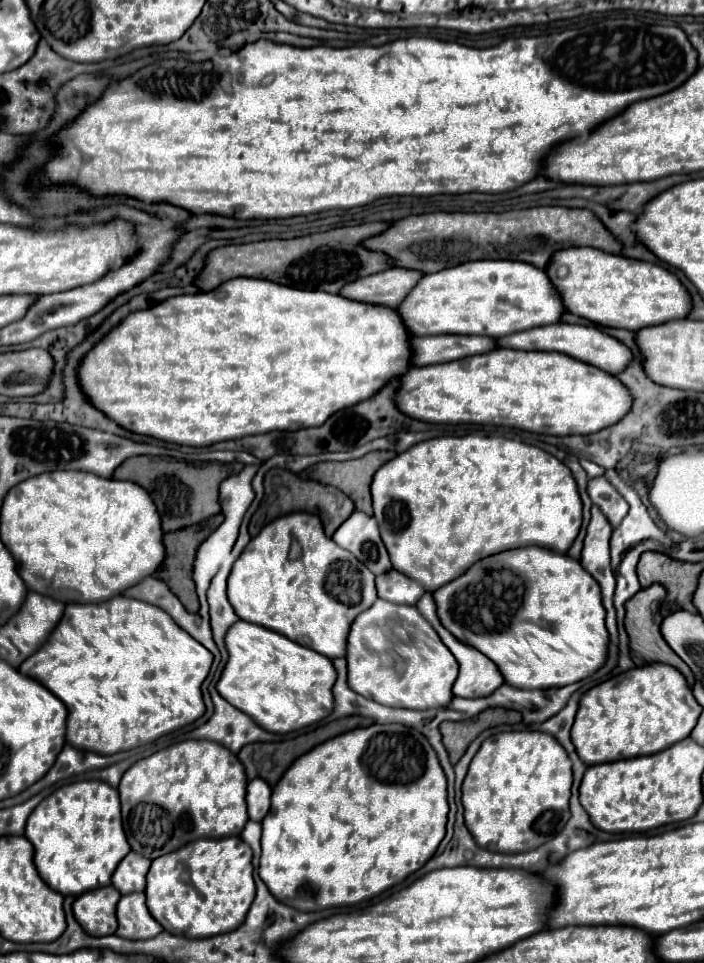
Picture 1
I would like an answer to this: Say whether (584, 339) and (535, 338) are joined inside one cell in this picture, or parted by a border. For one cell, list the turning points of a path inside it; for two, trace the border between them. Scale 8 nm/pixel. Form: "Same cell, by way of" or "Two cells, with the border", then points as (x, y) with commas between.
Same cell, by way of (568, 344)

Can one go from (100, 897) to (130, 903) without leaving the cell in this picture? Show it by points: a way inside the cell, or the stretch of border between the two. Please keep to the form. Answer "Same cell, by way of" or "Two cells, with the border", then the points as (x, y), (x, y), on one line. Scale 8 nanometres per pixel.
Two cells, with the border (115, 934), (118, 928), (116, 907), (122, 895)

